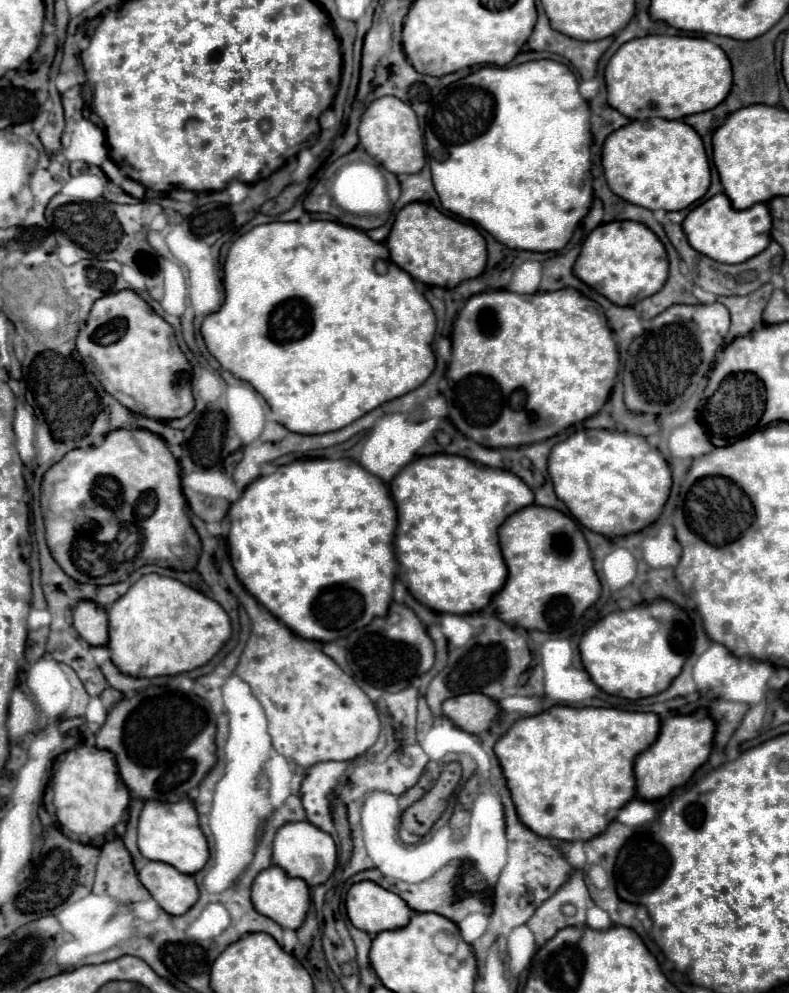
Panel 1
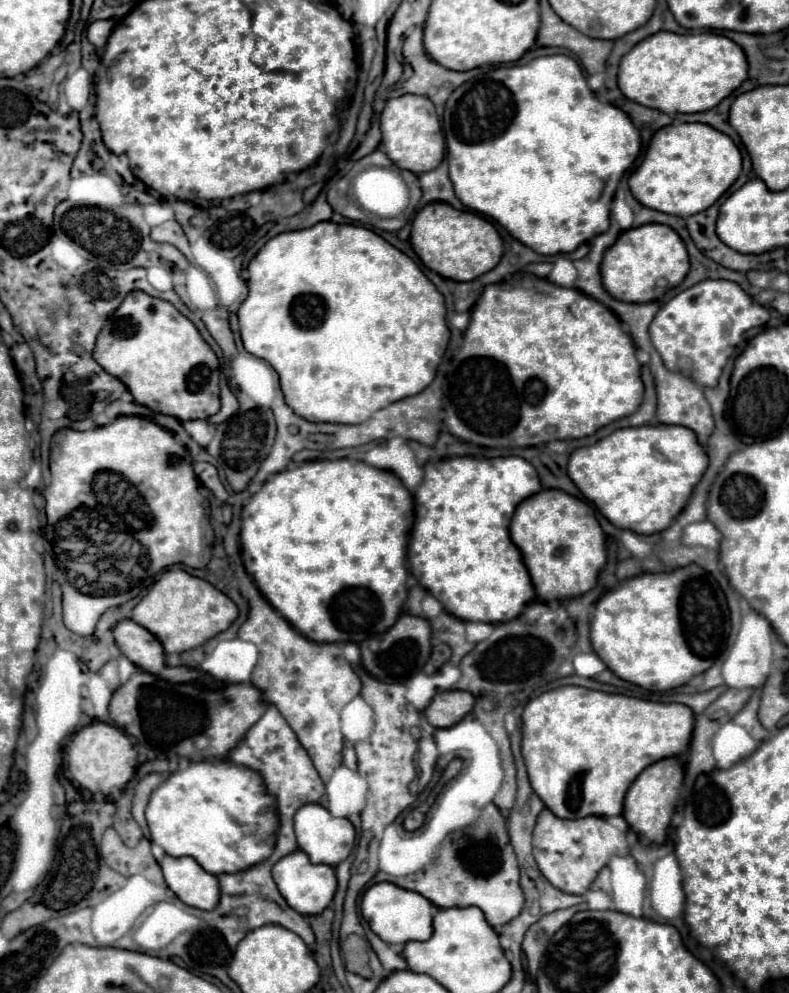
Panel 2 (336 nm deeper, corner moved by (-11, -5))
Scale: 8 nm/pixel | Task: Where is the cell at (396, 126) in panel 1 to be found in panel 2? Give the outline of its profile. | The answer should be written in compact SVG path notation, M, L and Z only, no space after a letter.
M403 95L389 99L381 113L381 149L399 169L409 169L413 173L433 171L445 157L445 139L431 99L421 95Z

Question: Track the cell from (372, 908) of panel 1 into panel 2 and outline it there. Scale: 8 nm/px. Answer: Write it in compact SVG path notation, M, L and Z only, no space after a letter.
M375 883L369 887L361 901L361 913L373 933L385 943L405 945L407 941L427 941L433 933L433 903L417 891L403 889L395 883Z

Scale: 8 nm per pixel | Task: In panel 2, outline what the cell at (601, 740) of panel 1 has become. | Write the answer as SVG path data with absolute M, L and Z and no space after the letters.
M565 685L531 699L523 711L521 753L527 765L529 781L547 809L563 819L587 815L621 815L623 797L635 777L655 761L679 757L691 741L693 711L681 703L655 703L627 695L593 691L587 687Z

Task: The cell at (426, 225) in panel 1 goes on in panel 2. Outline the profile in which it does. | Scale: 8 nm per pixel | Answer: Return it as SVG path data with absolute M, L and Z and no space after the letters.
M441 201L425 205L415 215L411 245L425 267L453 281L473 281L491 271L503 255L501 235L487 217L471 211L457 211L449 203Z

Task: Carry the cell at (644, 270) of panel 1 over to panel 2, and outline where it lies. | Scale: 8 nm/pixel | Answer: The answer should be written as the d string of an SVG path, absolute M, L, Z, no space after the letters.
M661 223L641 225L629 231L623 231L615 245L607 249L601 275L605 289L619 301L629 303L647 303L657 301L663 295L677 287L689 271L689 255L685 243L675 229Z

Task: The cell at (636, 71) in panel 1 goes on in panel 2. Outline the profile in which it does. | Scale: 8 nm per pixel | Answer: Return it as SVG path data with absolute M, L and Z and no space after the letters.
M659 31L639 41L619 65L621 93L645 107L663 113L699 113L713 109L721 99L735 91L747 79L747 57L729 37L703 31L679 35Z

